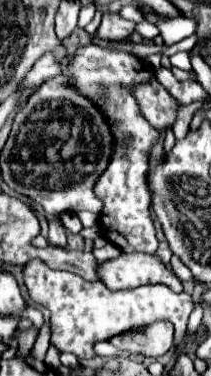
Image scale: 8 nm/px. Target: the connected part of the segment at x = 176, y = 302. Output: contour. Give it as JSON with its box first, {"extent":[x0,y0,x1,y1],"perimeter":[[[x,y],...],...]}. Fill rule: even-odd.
{"extent":[23,259,193,359],"perimeter":[[[33,259],[23,267],[23,283],[27,287],[29,299],[51,313],[51,343],[59,351],[77,355],[79,359],[95,357],[93,345],[105,341],[121,331],[141,329],[159,319],[170,321],[175,327],[175,345],[185,339],[187,319],[193,311],[193,301],[189,293],[173,293],[169,287],[139,285],[135,289],[111,291],[101,281],[87,281],[79,275],[67,271],[53,271],[45,261]]]}

